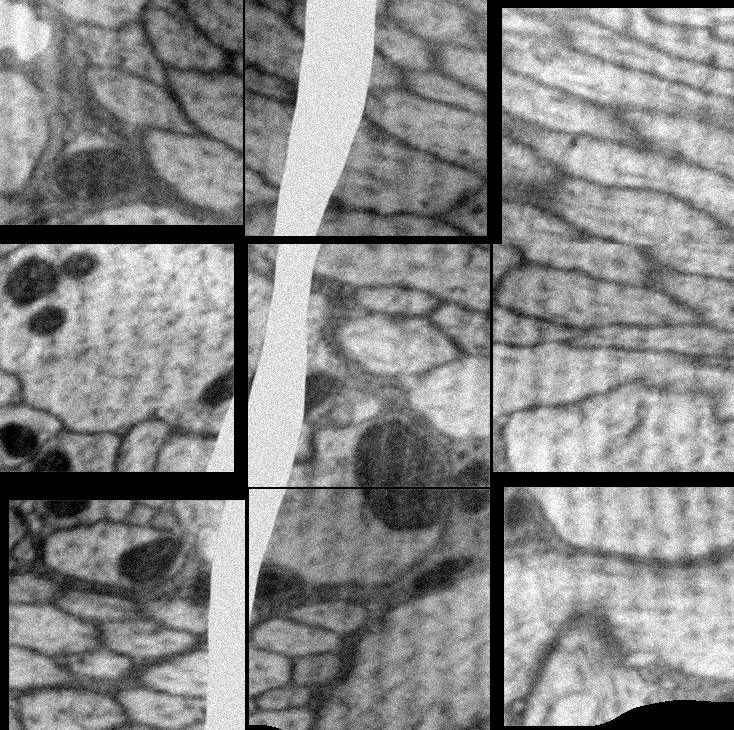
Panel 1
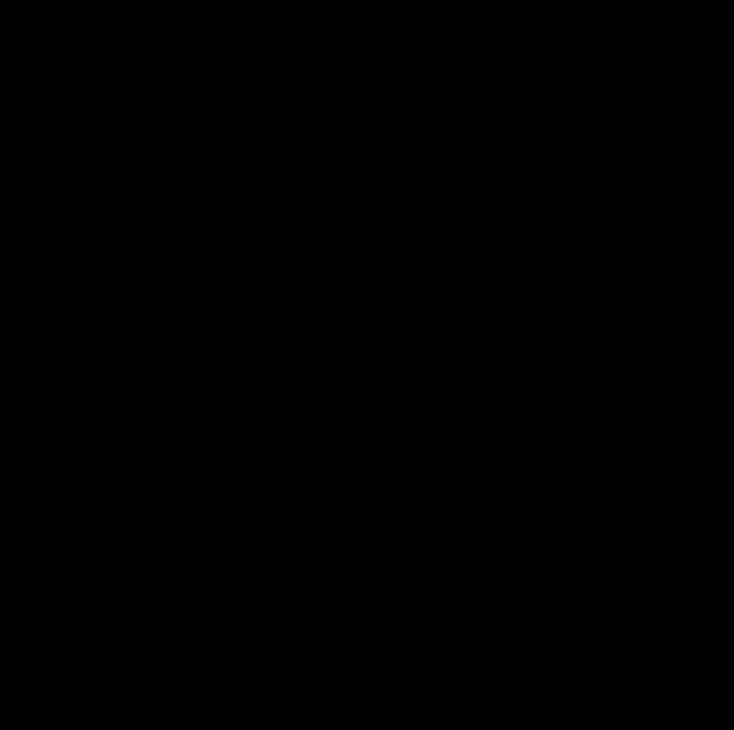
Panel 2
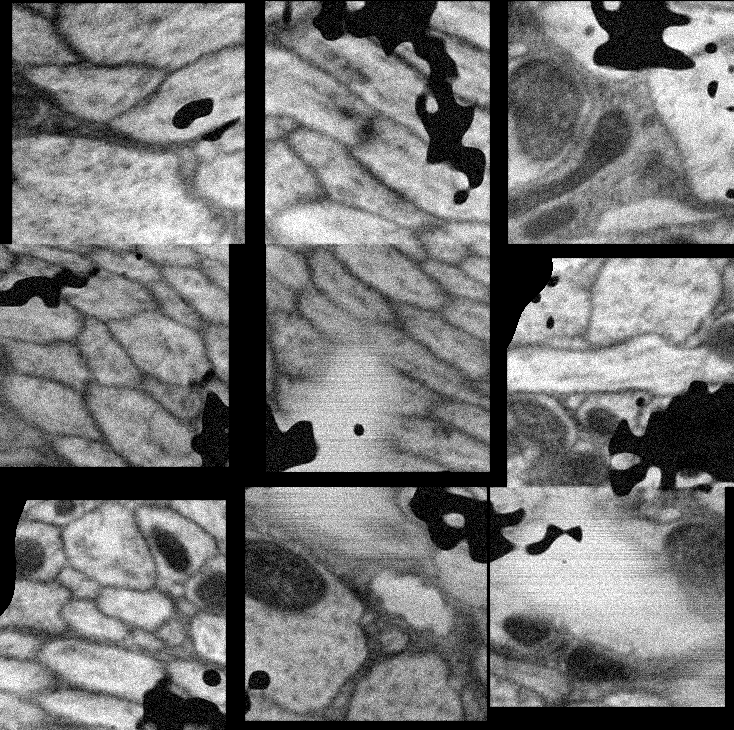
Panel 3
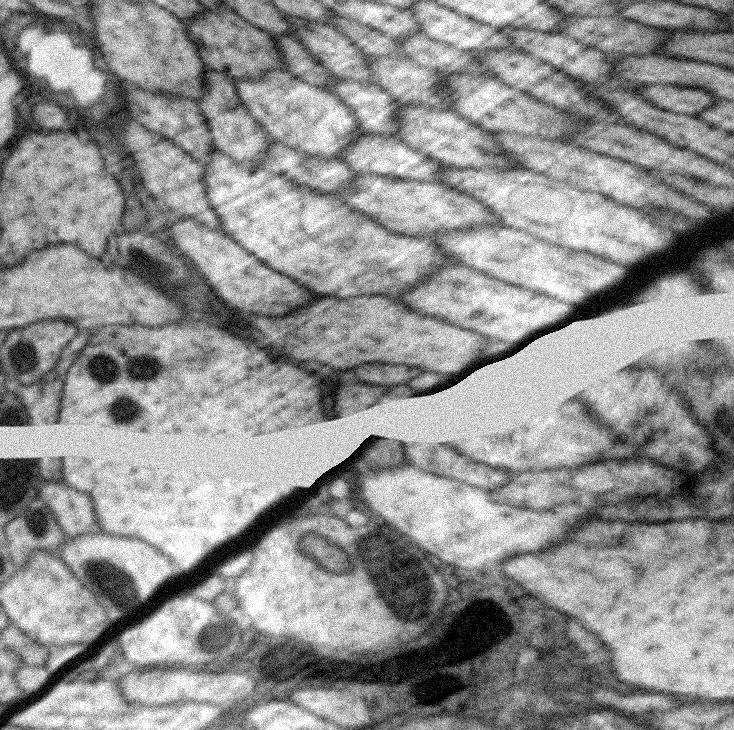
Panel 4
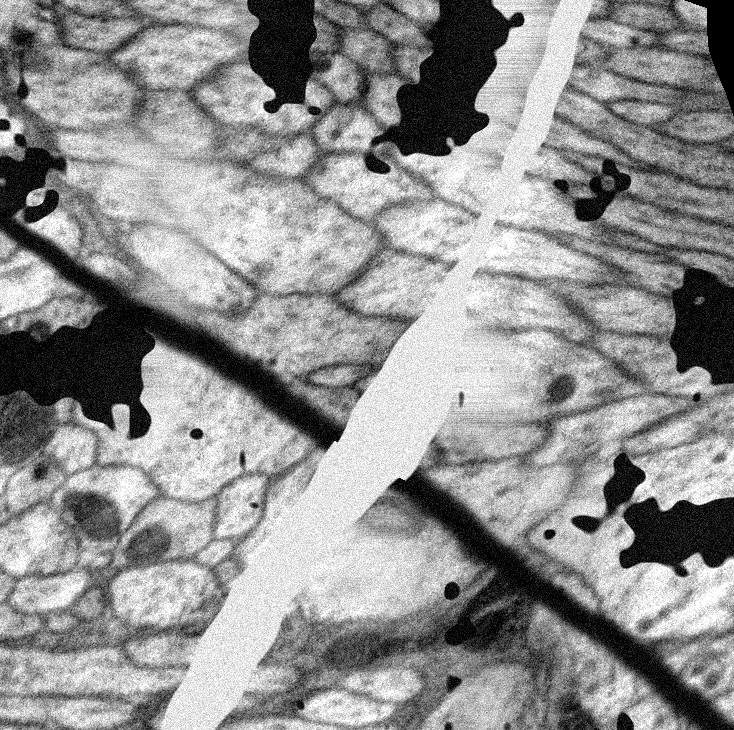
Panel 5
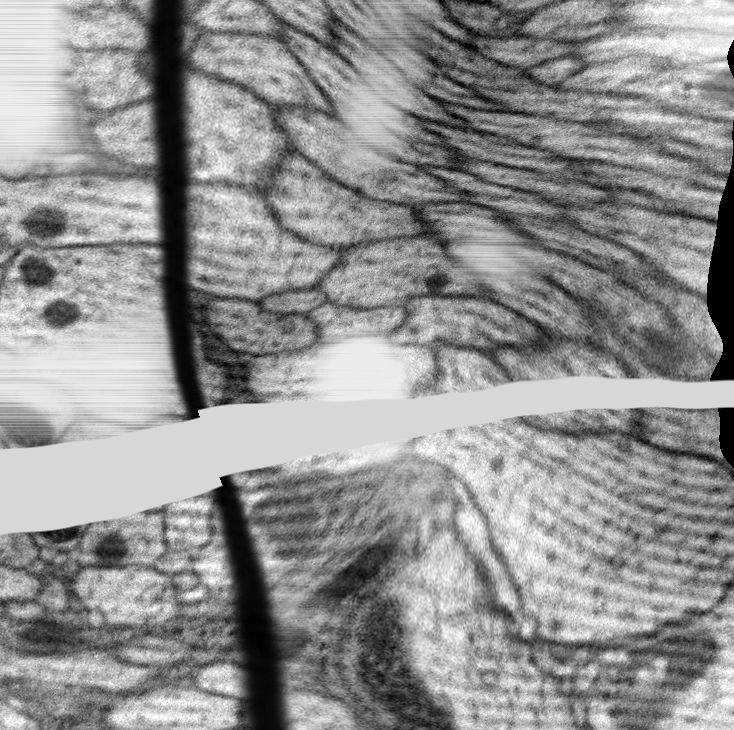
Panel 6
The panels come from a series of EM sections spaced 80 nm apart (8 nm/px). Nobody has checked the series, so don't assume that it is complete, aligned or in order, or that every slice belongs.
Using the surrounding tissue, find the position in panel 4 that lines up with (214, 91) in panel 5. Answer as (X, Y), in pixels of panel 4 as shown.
(240, 81)

